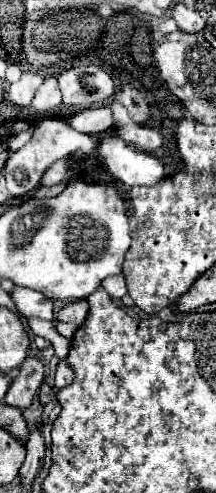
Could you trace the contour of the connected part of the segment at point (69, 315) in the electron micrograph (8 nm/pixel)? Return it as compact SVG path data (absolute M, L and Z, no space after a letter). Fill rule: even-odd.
M85 299L81 301L73 301L69 305L65 305L59 313L57 313L57 321L63 321L63 323L73 323L73 325L81 325L87 317L87 311L89 311L89 305Z

